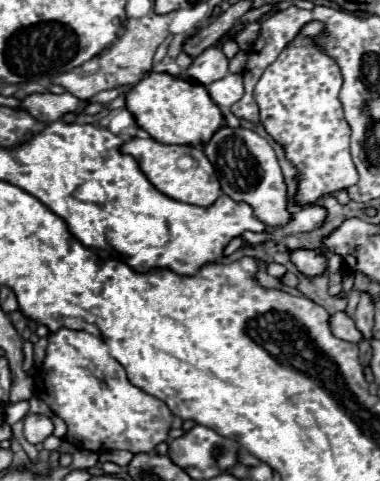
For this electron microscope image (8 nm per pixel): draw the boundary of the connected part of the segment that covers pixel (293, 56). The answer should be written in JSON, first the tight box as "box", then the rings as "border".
{"box":[253,23,357,203],"border":[[[317,23],[305,25],[301,37],[265,69],[253,91],[265,131],[285,149],[285,157],[299,171],[297,203],[313,203],[325,193],[357,183],[357,169],[349,153],[351,129],[339,101],[341,71],[329,55],[311,43],[321,29],[323,25]]]}

